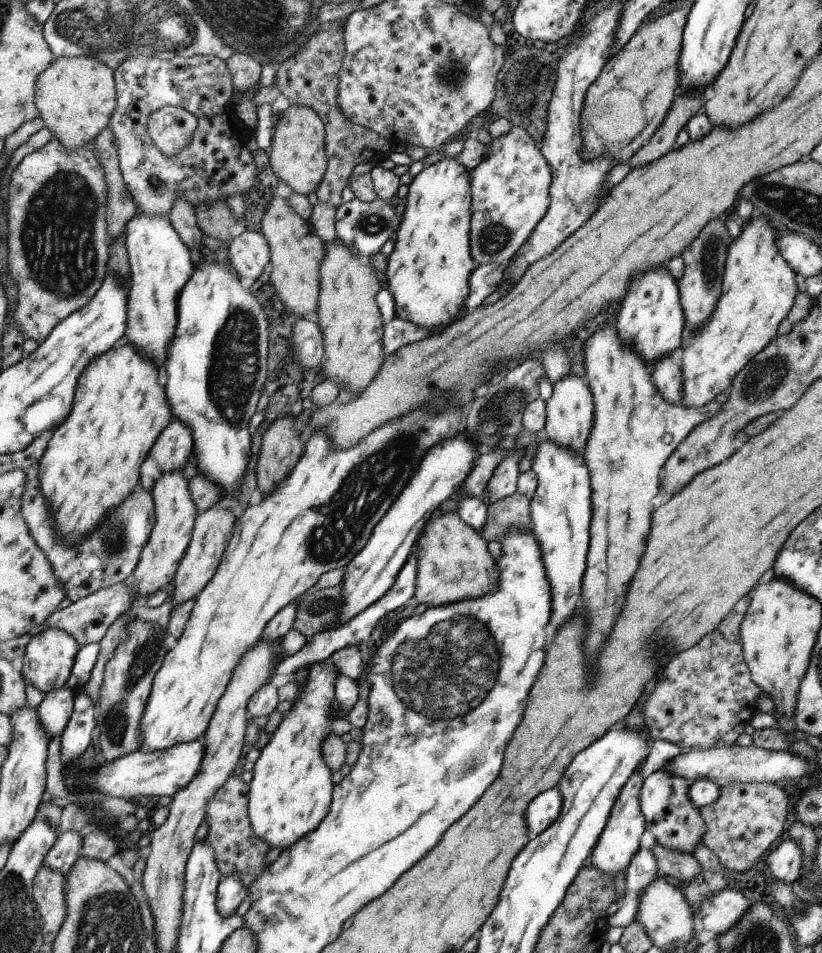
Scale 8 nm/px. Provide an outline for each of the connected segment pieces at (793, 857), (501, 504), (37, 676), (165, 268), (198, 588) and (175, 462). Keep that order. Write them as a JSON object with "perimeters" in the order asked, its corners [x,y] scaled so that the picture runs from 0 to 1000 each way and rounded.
{"perimeters":[[[[953,877],[927,900],[944,923],[964,928],[971,923],[976,910],[976,892],[967,881]]],[[[630,516],[616,520],[606,527],[592,531],[592,542],[584,560],[591,568],[611,569],[620,554],[630,554],[645,558],[646,554],[646,524]]],[[[71,659],[51,660],[49,665],[39,667],[38,674],[33,676],[32,686],[23,696],[30,716],[55,728],[78,721],[86,711],[88,699],[91,699],[90,690],[96,686],[97,680],[96,673],[83,663]]],[[[167,222],[156,231],[153,241],[151,254],[158,270],[159,294],[155,348],[150,358],[164,365],[168,371],[180,369],[185,378],[197,380],[202,376],[202,363],[207,363],[209,353],[214,353],[219,306],[237,284],[236,270],[203,227]]],[[[277,531],[273,533],[255,533],[243,539],[238,546],[237,560],[234,561],[231,573],[224,582],[221,590],[218,592],[218,599],[213,600],[213,610],[210,611],[212,620],[209,623],[210,638],[237,630],[237,626],[248,619],[248,616],[257,611],[258,604],[263,602],[266,592],[270,590],[275,575],[275,565],[283,560],[286,554],[287,541]]],[[[210,440],[204,445],[200,458],[195,458],[195,466],[189,466],[185,478],[180,480],[191,485],[197,497],[204,497],[226,491],[235,470],[234,451],[226,445]]]]}

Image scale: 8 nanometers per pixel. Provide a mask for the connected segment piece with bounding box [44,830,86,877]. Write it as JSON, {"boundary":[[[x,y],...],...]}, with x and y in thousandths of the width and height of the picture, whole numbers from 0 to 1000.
{"boundary":[[[90,871],[75,873],[54,900],[58,911],[63,911],[66,915],[73,915],[80,920],[92,902],[96,902],[97,890],[102,888],[103,873],[90,873]]]}

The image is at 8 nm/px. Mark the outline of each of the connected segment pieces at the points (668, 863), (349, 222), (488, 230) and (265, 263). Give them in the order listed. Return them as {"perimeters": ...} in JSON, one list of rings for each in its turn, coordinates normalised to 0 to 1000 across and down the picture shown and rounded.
{"perimeters":[[[[800,885],[792,890],[793,896],[798,898],[802,919],[818,919],[832,928],[839,928],[852,915],[856,915],[844,897],[815,892],[815,890],[808,890]]],[[[429,209],[426,212],[416,213],[409,222],[409,246],[410,251],[416,252],[428,264],[443,276],[448,275],[450,269],[460,267],[465,258],[472,254],[473,249],[478,250],[487,239],[488,219],[477,217],[470,210],[455,209],[455,212],[440,212]]],[[[625,131],[622,136],[606,145],[599,145],[592,152],[595,162],[584,172],[572,179],[573,233],[571,241],[572,262],[580,278],[597,276],[606,279],[617,277],[645,250],[645,246],[662,229],[669,214],[669,193],[672,178],[659,164],[659,158],[640,136]]],[[[298,242],[283,250],[275,263],[282,281],[305,297],[327,281],[328,259],[318,242]]]]}

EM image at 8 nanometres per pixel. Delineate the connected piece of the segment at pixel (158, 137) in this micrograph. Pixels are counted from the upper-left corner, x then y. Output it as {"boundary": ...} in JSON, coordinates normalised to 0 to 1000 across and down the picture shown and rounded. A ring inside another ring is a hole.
{"boundary":[[[209,110],[198,111],[180,124],[180,140],[204,166],[212,166],[234,149],[238,133],[240,124],[232,118]]]}

